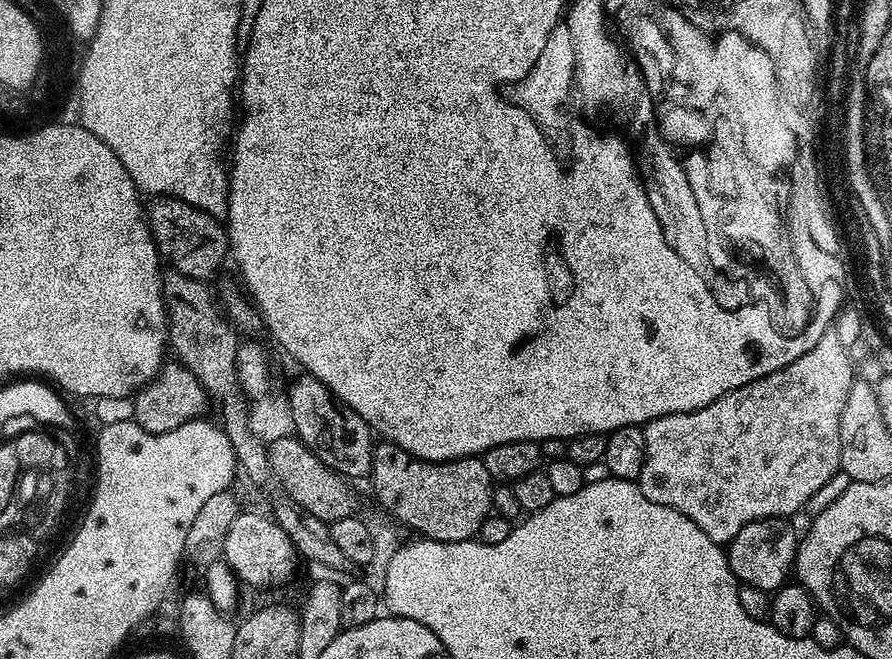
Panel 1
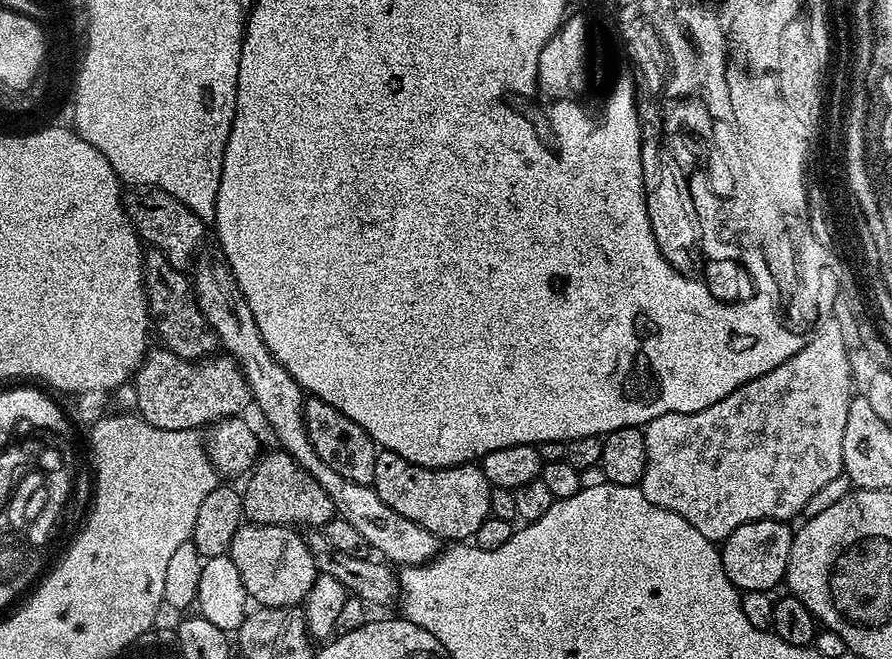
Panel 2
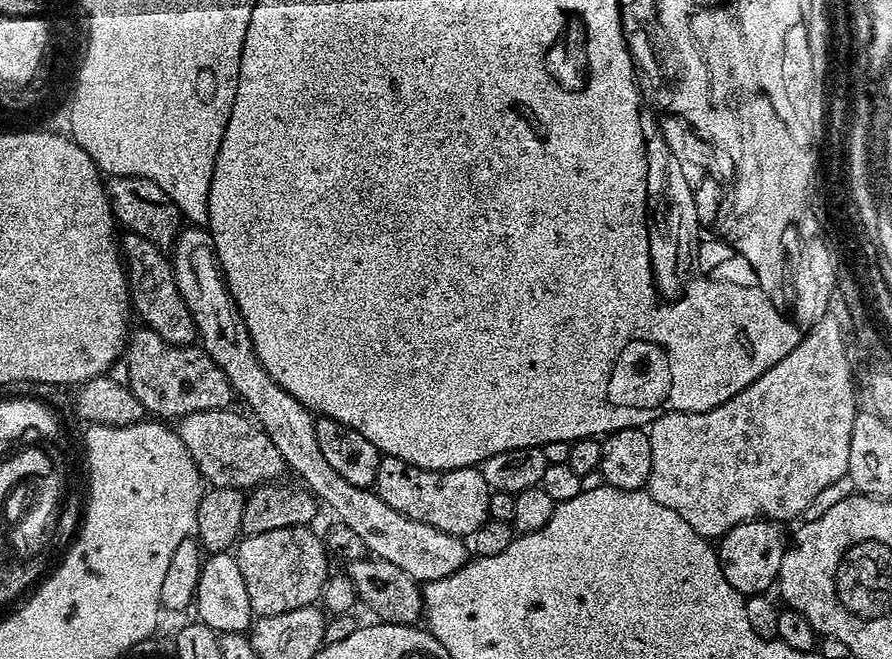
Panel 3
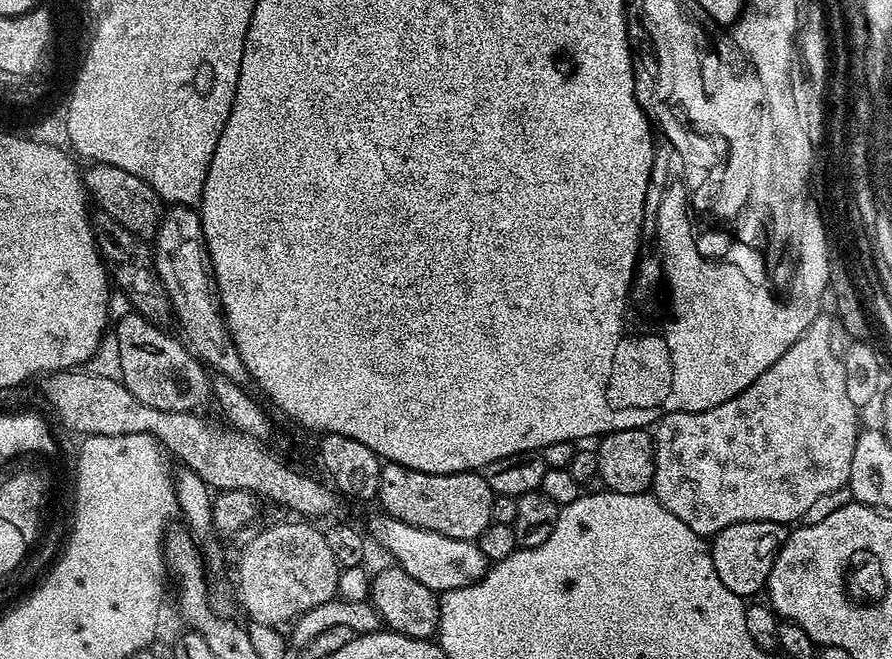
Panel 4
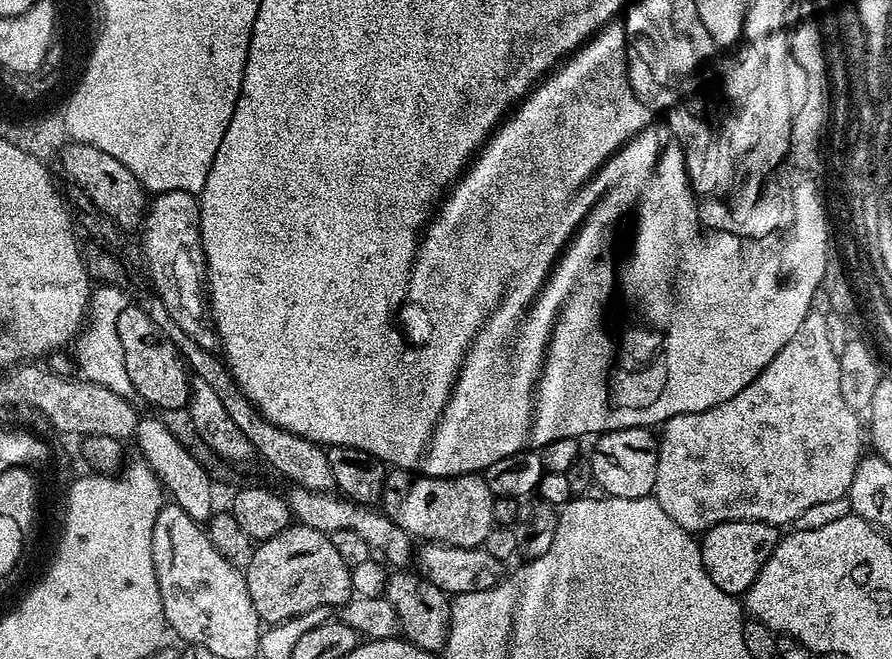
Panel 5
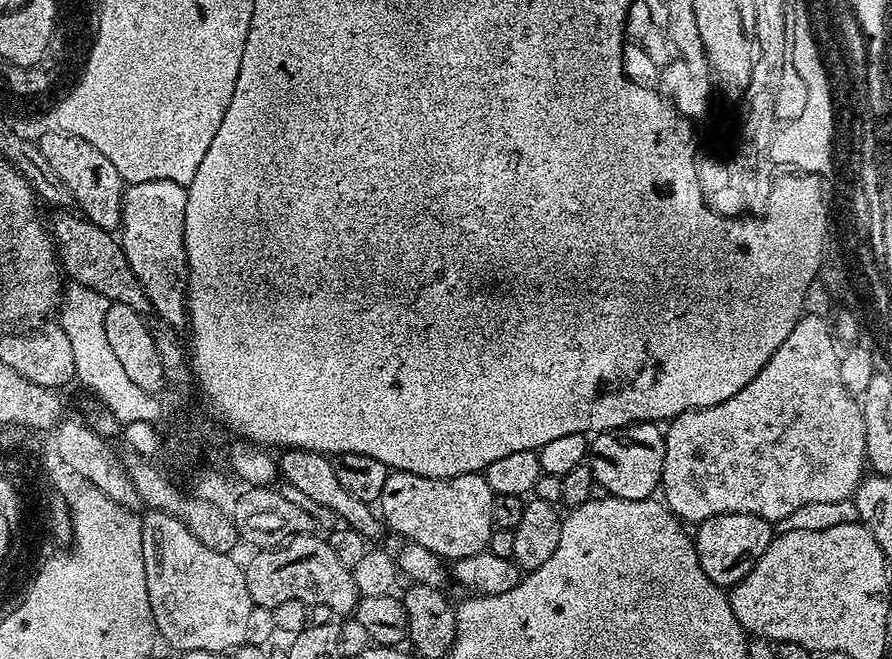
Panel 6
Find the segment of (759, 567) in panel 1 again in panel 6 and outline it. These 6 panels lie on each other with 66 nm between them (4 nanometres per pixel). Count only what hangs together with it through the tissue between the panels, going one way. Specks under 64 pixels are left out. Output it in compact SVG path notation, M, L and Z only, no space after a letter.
M718 514L708 520L699 521L697 532L694 532L694 543L698 562L706 574L720 588L728 590L732 585L742 582L750 570L766 554L766 546L770 546L774 535L771 523L750 514Z

